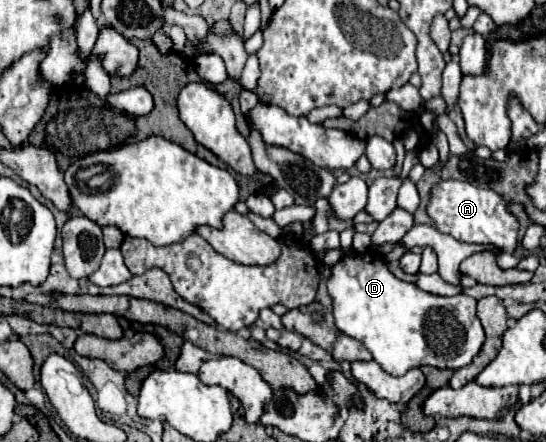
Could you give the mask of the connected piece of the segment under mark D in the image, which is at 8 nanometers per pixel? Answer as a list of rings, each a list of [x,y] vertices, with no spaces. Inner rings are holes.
[[[376,252],[348,254],[336,266],[332,266],[332,276],[328,278],[328,294],[334,306],[336,328],[342,334],[362,342],[372,358],[382,366],[382,370],[392,376],[404,376],[408,370],[420,366],[432,366],[440,370],[464,368],[472,362],[484,344],[484,330],[476,316],[476,300],[472,296],[458,294],[444,298],[428,294],[418,286],[392,276],[384,256]]]

